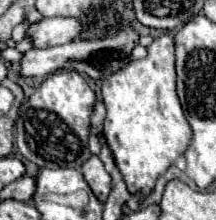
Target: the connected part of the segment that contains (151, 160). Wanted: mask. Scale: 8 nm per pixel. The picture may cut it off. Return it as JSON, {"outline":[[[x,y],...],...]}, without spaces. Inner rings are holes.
{"outline":[[[160,35],[148,47],[148,55],[140,61],[130,61],[118,73],[112,73],[102,81],[102,101],[106,105],[106,119],[104,119],[104,135],[108,147],[114,155],[114,161],[124,175],[130,193],[142,191],[150,193],[156,179],[166,173],[166,169],[186,151],[190,145],[192,129],[182,113],[182,105],[176,95],[176,69],[174,69],[174,39],[172,35]]]}

